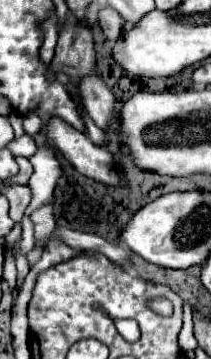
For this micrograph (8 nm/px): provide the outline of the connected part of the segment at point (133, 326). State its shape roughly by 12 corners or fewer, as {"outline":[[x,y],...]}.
{"outline":[[116,319],[115,327],[125,340],[136,341],[140,329],[135,320]]}

